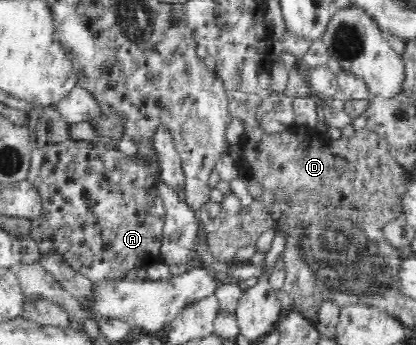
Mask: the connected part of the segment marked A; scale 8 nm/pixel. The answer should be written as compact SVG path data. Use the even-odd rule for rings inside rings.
M34 106L34 110L28 114L28 125L30 144L32 147L31 166L27 175L27 180L43 201L43 210L34 218L32 222L29 237L36 242L40 256L49 256L54 253L62 264L70 266L74 272L89 278L94 284L100 281L109 281L110 279L122 279L132 268L148 267L160 261L161 237L163 234L163 225L165 220L166 209L163 206L159 191L157 190L157 178L152 177L152 173L146 169L146 164L134 156L127 156L121 153L119 149L109 149L104 144L93 144L87 140L74 140L69 136L69 126L62 118L62 115L52 107Z

